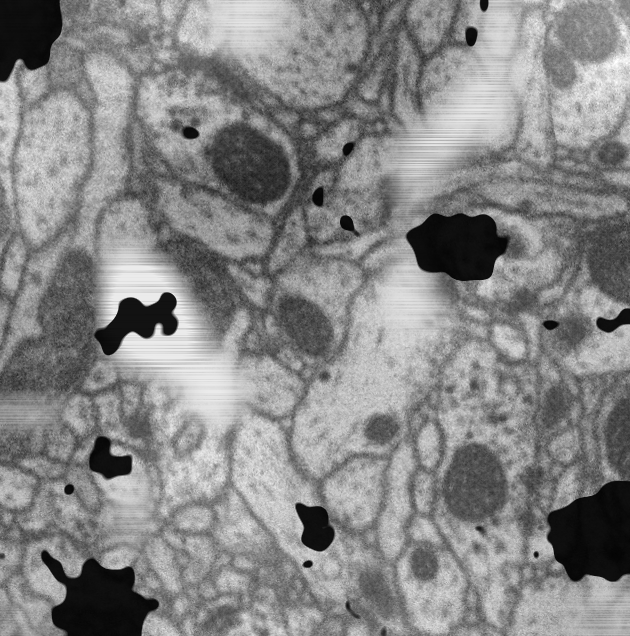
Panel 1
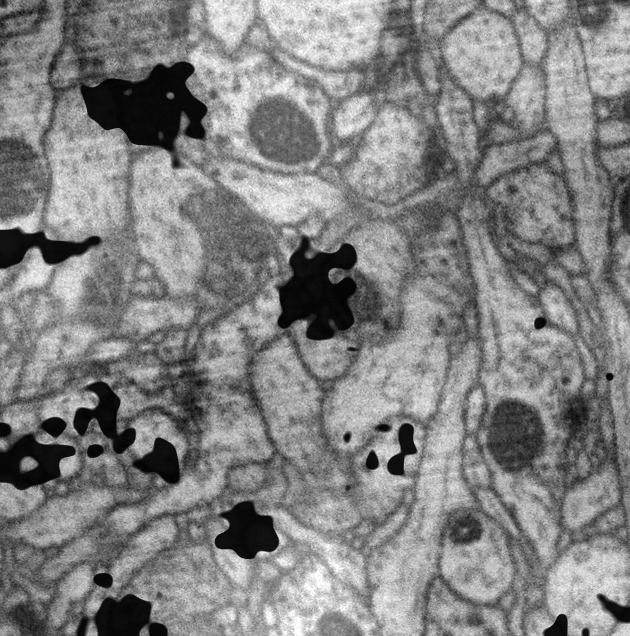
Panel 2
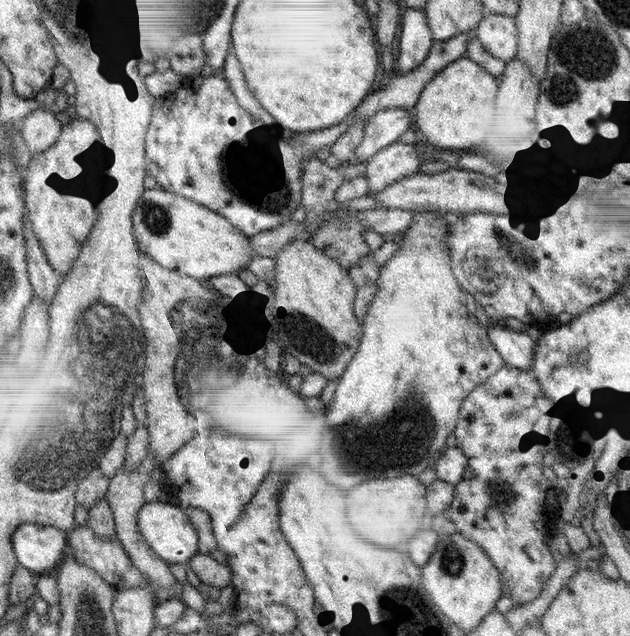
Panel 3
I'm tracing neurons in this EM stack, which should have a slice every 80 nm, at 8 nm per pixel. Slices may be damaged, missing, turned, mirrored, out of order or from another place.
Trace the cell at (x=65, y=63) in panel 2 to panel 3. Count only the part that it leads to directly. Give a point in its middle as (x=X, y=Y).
(x=39, y=129)

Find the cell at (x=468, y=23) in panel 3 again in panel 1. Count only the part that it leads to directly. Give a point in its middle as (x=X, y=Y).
(x=429, y=15)

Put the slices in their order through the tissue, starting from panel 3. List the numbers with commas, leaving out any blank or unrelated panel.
3, 1, 2

